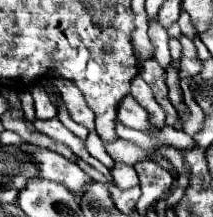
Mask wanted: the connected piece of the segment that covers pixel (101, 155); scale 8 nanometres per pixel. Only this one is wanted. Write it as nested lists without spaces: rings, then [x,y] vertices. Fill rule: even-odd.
[[[89,131],[87,141],[85,141],[85,147],[87,147],[89,155],[95,157],[95,159],[99,159],[105,167],[108,167],[109,169],[113,167],[113,159],[111,159],[111,155],[105,151],[105,145],[103,145],[101,137],[99,137],[95,131]]]

